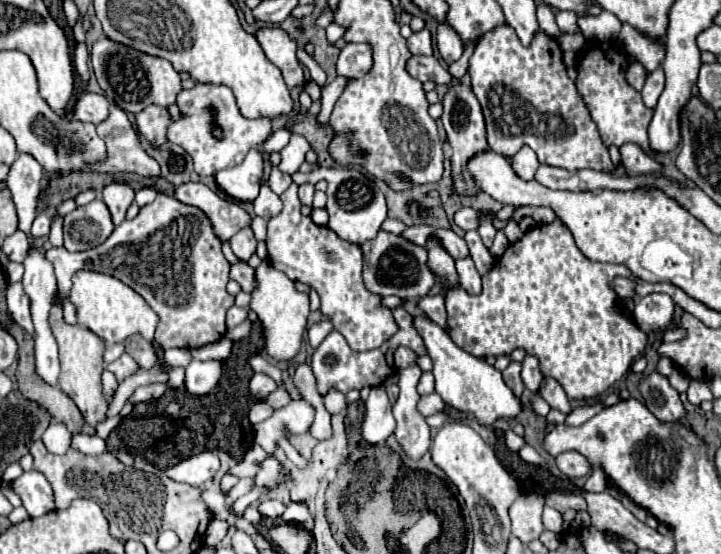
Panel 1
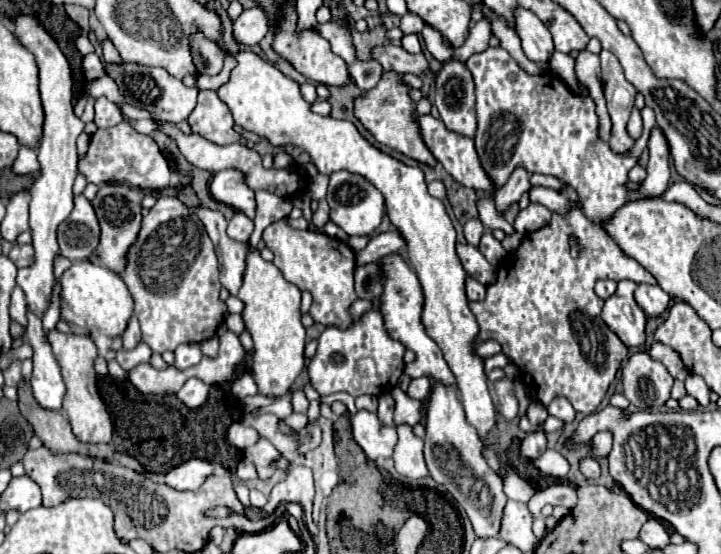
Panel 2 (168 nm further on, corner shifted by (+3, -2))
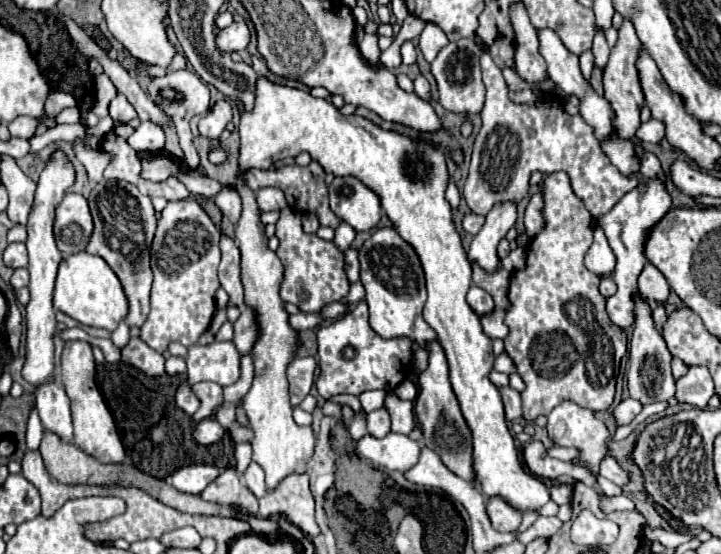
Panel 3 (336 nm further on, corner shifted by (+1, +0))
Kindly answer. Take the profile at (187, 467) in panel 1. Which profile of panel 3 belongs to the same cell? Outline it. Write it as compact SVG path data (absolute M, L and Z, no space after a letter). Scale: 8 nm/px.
M196 464L196 466L186 466L182 470L176 470L170 478L172 478L172 486L180 492L186 494L194 494L200 496L200 492L218 476L218 468L216 466L208 466L208 464Z

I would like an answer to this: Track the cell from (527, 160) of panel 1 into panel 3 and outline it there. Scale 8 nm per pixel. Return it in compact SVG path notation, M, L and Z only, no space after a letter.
M506 202L506 206L494 206L494 210L488 212L486 224L482 230L474 236L466 256L470 264L480 266L486 274L494 274L500 270L500 258L498 258L498 242L506 236L506 232L516 222L516 204Z

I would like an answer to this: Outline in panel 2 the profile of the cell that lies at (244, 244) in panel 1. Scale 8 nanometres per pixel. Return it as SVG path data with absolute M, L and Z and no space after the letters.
M238 212L238 214L230 220L230 224L228 224L228 236L230 236L232 240L236 240L236 242L246 244L248 238L250 238L250 234L252 234L252 228L254 228L252 220L246 218L242 212Z

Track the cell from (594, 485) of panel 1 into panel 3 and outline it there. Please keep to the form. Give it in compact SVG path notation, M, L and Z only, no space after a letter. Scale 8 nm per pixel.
M626 398L626 400L622 400L618 406L616 406L616 410L614 410L614 416L616 416L616 420L618 420L618 424L622 426L622 424L628 424L636 414L640 414L642 412L642 402L638 402L638 400L634 400L634 398Z

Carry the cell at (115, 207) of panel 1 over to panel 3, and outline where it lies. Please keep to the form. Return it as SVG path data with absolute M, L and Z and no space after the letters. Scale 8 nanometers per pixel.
M100 180L94 184L90 198L90 214L94 218L94 232L86 246L88 254L96 254L106 260L106 264L118 276L124 294L128 298L128 326L142 326L150 312L150 288L152 288L152 268L150 268L150 248L156 232L156 216L152 202L134 184L126 180Z

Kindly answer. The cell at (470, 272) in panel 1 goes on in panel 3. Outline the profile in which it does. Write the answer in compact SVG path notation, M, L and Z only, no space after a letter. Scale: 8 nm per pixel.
M470 286L470 292L468 292L468 304L470 308L478 314L478 316L484 316L488 312L494 310L494 300L492 296L480 288L480 286Z

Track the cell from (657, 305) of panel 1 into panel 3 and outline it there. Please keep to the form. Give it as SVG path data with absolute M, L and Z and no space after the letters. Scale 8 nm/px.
M650 262L638 276L638 290L640 294L646 294L646 300L656 300L656 302L664 302L670 294L670 286L664 274Z

